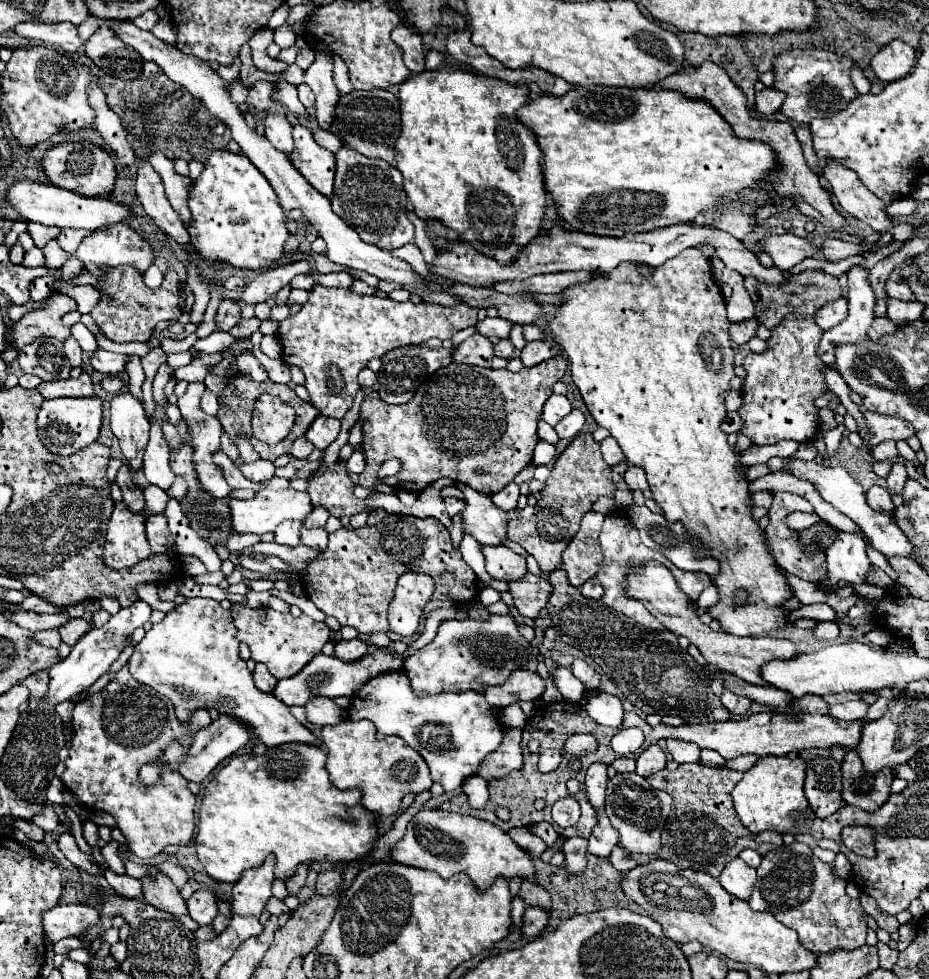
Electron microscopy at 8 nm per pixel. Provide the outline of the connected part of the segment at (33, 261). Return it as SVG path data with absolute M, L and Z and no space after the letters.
M32 247L30 251L24 253L24 259L22 259L22 265L26 267L40 267L44 261L44 255L42 255L42 249L38 247Z

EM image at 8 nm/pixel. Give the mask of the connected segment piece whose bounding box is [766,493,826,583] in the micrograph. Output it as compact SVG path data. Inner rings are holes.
M774 493L774 503L772 503L770 513L768 513L770 525L766 527L766 537L770 539L770 547L772 547L772 551L774 551L774 557L776 557L778 565L780 565L786 573L790 573L790 575L794 575L794 577L800 577L800 579L810 581L810 583L824 581L824 579L826 579L826 553L820 551L818 547L814 547L812 543L808 545L810 551L804 551L804 549L802 549L800 539L798 539L798 531L790 529L790 527L786 525L786 517L788 517L790 513L794 513L794 511L812 513L814 507L812 507L812 503L808 503L806 499L802 499L802 497L798 497L798 495L792 495L792 493Z

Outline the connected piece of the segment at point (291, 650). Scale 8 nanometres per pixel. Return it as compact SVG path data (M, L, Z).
M234 603L232 617L234 617L234 625L238 629L236 639L246 643L250 647L252 659L256 663L266 663L268 671L276 679L294 677L306 663L310 663L310 659L314 655L318 655L322 651L324 643L328 643L328 639L330 639L330 629L326 627L326 623L318 623L318 621L310 619L308 615L292 617L290 613L278 613L268 607L246 609L246 607Z

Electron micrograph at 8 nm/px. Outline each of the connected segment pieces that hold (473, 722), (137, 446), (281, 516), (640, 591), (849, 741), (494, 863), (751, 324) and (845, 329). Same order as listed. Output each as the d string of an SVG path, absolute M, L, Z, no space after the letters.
M388 671L370 679L352 695L348 719L372 721L378 729L378 739L388 735L402 737L406 745L424 757L432 779L440 781L446 791L456 791L470 775L476 775L480 761L502 743L504 729L498 723L498 711L486 703L482 693L474 691L416 697L410 679L402 671Z
M120 393L110 403L110 429L120 443L122 455L132 471L142 467L150 423L144 407L130 393Z
M262 489L258 491L252 499L228 499L228 507L230 507L230 519L232 519L232 531L242 535L242 533L256 533L256 535L264 535L264 533L274 533L274 529L286 521L286 519L298 519L304 521L306 515L310 515L312 511L312 503L310 497L306 493L294 491L294 489L286 489L286 491L270 491L270 489Z
M650 561L640 565L638 569L626 573L626 597L630 599L638 599L642 601L648 611L666 627L666 631L674 633L674 635L682 635L690 639L690 645L698 647L698 651L702 653L702 657L726 671L732 673L740 679L744 679L746 683L754 683L754 685L764 685L762 677L760 677L760 667L762 663L768 663L772 659L790 659L792 655L796 655L794 651L794 643L788 639L772 639L772 637L736 637L736 635L728 635L724 631L712 631L708 625L704 625L700 621L700 617L696 615L696 605L692 605L686 595L682 595L682 591L676 585L674 575L660 563Z
M806 695L798 701L800 707L800 717L786 717L786 715L778 715L774 711L770 713L756 713L748 719L740 719L740 721L724 721L724 723L698 723L698 725L680 725L680 727L668 727L664 723L650 727L640 715L636 715L634 711L626 711L624 719L622 719L622 727L620 729L628 729L628 727L638 727L644 731L644 747L660 741L660 739L680 739L686 743L696 743L700 749L712 749L718 751L724 759L734 759L738 755L748 755L754 753L758 757L764 755L788 755L790 751L802 751L802 749L812 749L812 747L832 747L832 745L842 745L842 747L856 747L860 741L860 721L840 721L834 719L828 713L828 705L822 697L816 695Z
M426 809L426 811L420 811L418 817L420 817L422 839L418 841L414 821L412 821L406 829L406 835L392 849L392 859L396 863L410 865L416 869L426 869L426 871L436 871L440 877L466 873L480 891L490 889L496 877L504 877L504 879L520 877L536 883L536 871L528 851L516 845L494 823L468 817L462 813L442 811L442 809Z
M748 319L748 321L742 321L742 323L732 323L730 325L730 337L736 345L744 345L752 337L756 337L756 329L758 329L756 319Z
M852 267L848 271L848 307L850 313L846 321L828 329L818 343L818 357L824 365L834 363L834 347L838 343L858 343L868 335L868 327L874 319L874 293L868 285L868 271Z

